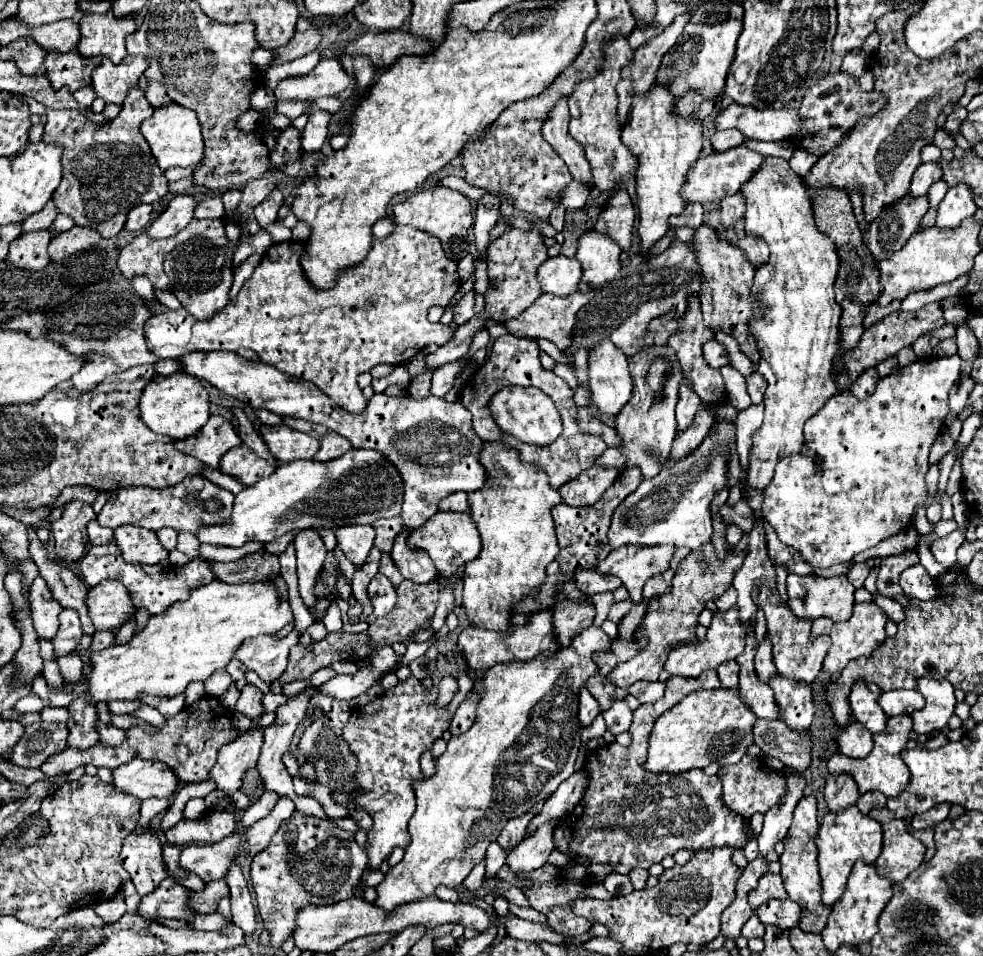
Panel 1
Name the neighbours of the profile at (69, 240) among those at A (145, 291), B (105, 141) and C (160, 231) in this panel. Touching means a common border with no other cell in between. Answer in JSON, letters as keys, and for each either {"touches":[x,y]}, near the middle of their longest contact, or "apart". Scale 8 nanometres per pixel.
{"A":"apart","B":{"touches":[90,228]},"C":"apart"}

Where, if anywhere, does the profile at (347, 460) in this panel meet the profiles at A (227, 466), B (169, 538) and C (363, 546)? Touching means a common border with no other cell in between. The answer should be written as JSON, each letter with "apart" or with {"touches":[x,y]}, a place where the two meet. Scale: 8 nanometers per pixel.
{"A":{"touches":[261,479]},"B":"apart","C":{"touches":[353,524]}}

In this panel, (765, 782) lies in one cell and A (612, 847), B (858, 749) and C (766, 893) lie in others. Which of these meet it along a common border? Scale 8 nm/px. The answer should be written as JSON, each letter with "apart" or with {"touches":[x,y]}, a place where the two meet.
{"A":{"touches":[724,803]},"B":"apart","C":"apart"}

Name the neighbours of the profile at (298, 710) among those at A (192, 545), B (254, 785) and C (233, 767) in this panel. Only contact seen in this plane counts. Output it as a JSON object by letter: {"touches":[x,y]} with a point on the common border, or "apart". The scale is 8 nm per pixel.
{"A":"apart","B":{"touches":[261,778]},"C":{"touches":[261,747]}}

